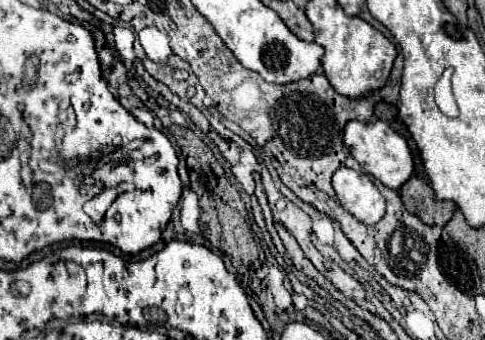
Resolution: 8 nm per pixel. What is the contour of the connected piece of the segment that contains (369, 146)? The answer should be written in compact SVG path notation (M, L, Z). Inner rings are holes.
M352 121L344 127L344 145L350 149L352 157L360 163L362 171L366 175L372 175L378 179L384 187L398 191L412 175L414 163L408 149L408 143L404 137L400 137L386 121L372 121L372 123L360 123Z

